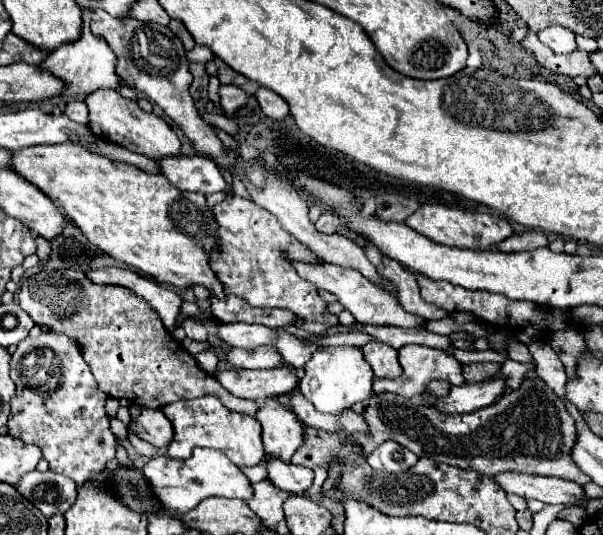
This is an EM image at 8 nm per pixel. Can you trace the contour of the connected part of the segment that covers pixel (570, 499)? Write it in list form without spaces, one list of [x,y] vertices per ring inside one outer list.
[[[499,474],[495,476],[495,482],[505,492],[513,492],[525,500],[535,498],[545,504],[561,504],[561,506],[573,506],[581,504],[585,490],[583,486],[563,480],[563,478],[547,478],[547,476],[529,476],[529,474]]]

